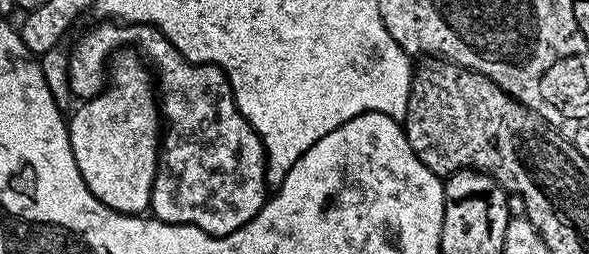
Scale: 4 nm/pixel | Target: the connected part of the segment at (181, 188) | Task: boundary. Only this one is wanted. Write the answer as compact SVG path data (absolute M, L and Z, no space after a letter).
M113 21L101 22L105 23L83 32L69 51L69 87L78 95L78 100L95 98L107 83L107 60L126 45L136 48L155 72L155 79L159 84L159 111L163 116L164 126L166 123L169 128L166 131L164 128L163 138L159 143L159 166L149 202L152 218L162 219L164 223L198 227L208 235L230 235L235 233L235 229L247 225L247 221L260 213L267 198L265 144L237 107L224 69L213 63L187 61L187 57L183 57L183 53L179 53L179 49L171 45L169 38L158 27L149 23L118 25Z

